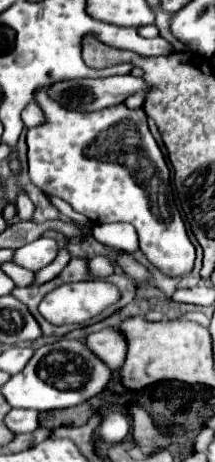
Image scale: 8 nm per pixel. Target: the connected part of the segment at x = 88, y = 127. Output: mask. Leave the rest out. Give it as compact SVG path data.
M39 89L35 93L35 101L43 109L43 113L47 113L47 121L43 125L31 127L27 131L29 177L35 181L35 185L47 195L61 197L75 211L87 215L95 225L115 223L115 221L131 223L137 229L141 251L161 273L169 277L189 275L195 263L195 247L189 241L185 223L173 199L169 197L171 195L169 169L165 165L157 141L149 133L145 113L141 109L127 109L125 105L113 105L91 113L67 111L59 107L55 101L51 101L45 89Z

